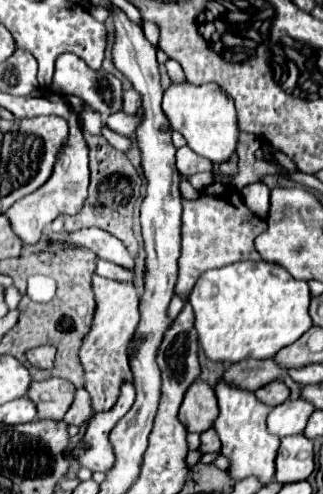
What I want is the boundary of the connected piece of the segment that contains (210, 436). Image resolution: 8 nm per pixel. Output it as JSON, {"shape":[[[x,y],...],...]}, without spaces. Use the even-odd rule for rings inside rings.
{"shape":[[[208,429],[200,435],[200,451],[202,453],[218,453],[220,451],[220,439],[214,429]]]}

